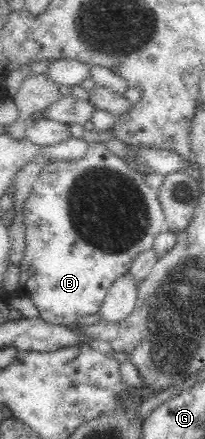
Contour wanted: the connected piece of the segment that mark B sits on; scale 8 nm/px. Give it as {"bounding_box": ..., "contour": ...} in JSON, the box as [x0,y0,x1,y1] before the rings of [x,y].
{"bounding_box":[16,141,167,326],"contour":[[[100,141],[96,144],[92,143],[90,148],[88,148],[88,152],[84,154],[84,158],[80,158],[80,160],[58,160],[56,162],[45,163],[40,176],[34,182],[32,192],[30,192],[23,204],[23,223],[25,226],[26,246],[24,258],[18,264],[20,279],[19,290],[16,293],[20,296],[27,296],[32,300],[39,312],[39,317],[44,322],[58,326],[69,326],[70,324],[77,323],[78,320],[82,320],[82,318],[86,318],[86,316],[98,313],[112,283],[128,274],[132,260],[136,258],[136,255],[140,254],[143,250],[151,249],[155,238],[167,229],[165,212],[163,211],[161,202],[157,198],[156,190],[144,183],[144,174],[128,166],[122,158],[111,152]]]}

